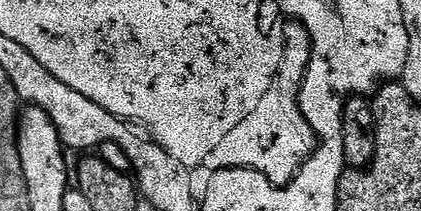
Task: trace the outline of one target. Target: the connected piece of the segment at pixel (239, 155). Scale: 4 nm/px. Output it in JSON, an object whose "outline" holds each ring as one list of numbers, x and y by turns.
{"outline":[[290,19,290,29,286,29,286,65,282,65,282,77,278,77,278,85,274,85,274,94,260,104,260,113,254,113,234,134,222,141,220,155,227,159,257,159,263,173,275,175,285,167,286,161,282,157,298,157,286,165,286,177,293,179,302,169,302,161,314,154,316,136,314,128,302,114,300,98,296,96,294,85,302,85,306,77,306,69,310,65,312,43,310,35,302,23]]}

